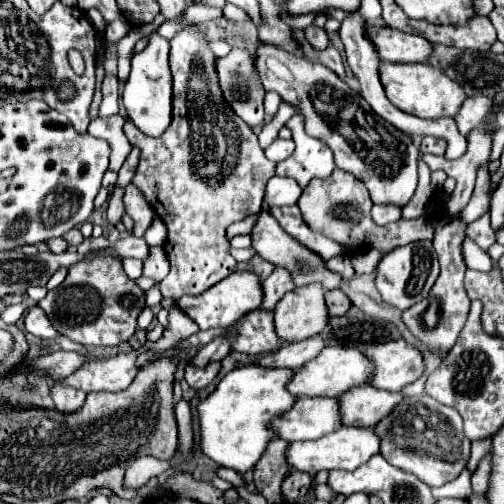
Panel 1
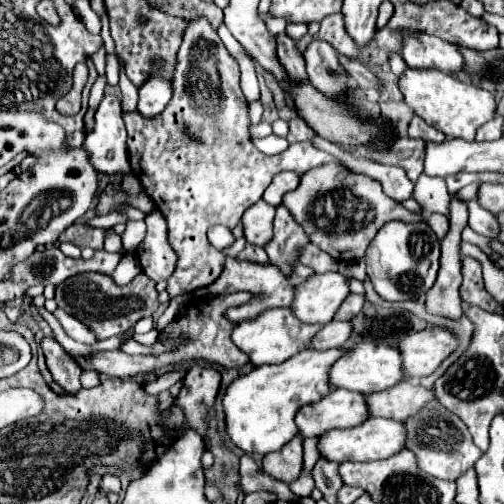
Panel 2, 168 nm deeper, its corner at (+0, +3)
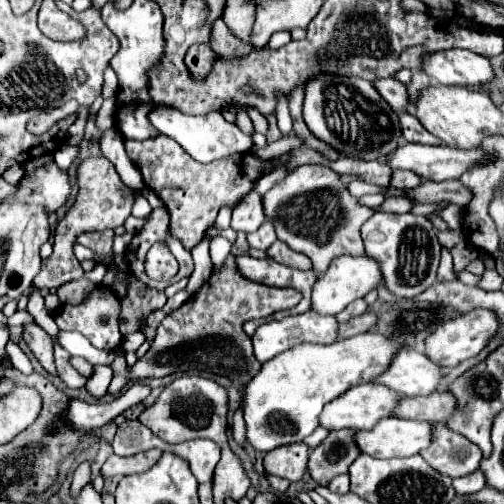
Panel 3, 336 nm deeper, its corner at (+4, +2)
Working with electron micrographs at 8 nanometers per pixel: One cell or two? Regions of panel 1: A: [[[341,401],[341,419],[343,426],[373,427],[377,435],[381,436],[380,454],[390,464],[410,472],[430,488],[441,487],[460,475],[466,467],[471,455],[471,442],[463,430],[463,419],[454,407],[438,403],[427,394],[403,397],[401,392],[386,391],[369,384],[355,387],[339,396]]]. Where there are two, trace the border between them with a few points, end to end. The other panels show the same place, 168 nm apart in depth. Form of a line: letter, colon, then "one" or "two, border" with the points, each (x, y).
A: two, border (404, 397), (390, 413), (375, 427)

